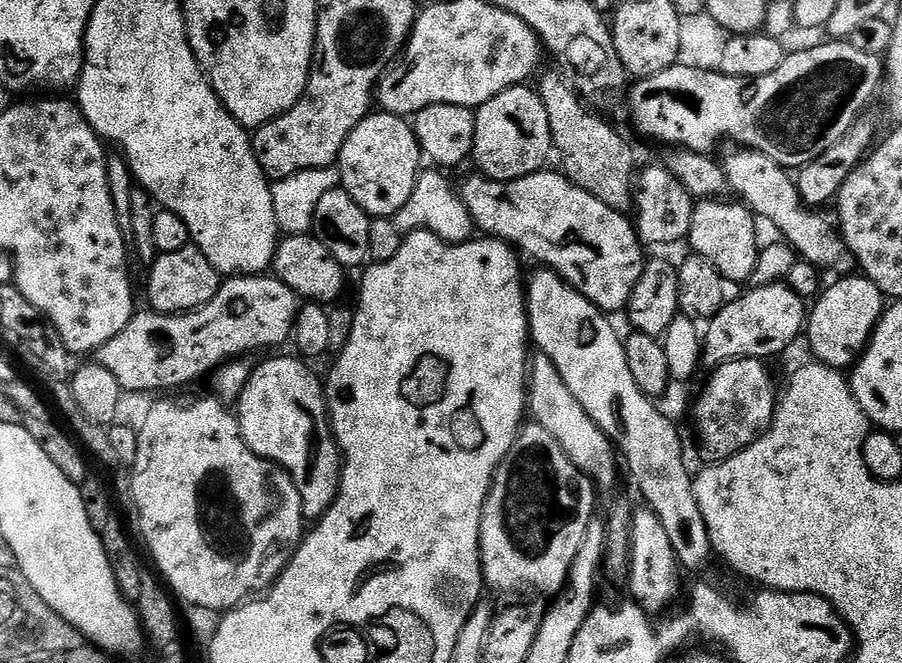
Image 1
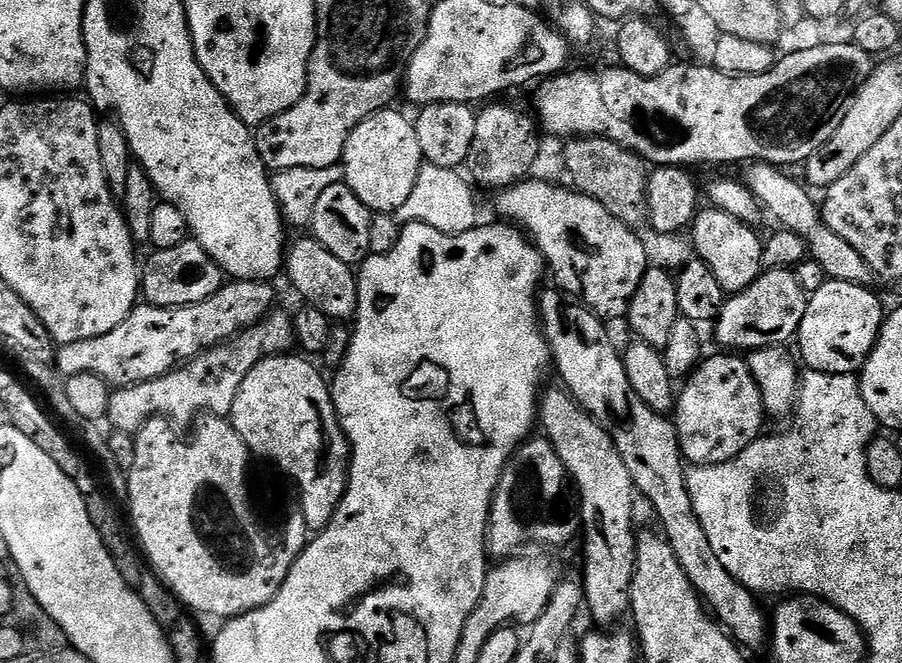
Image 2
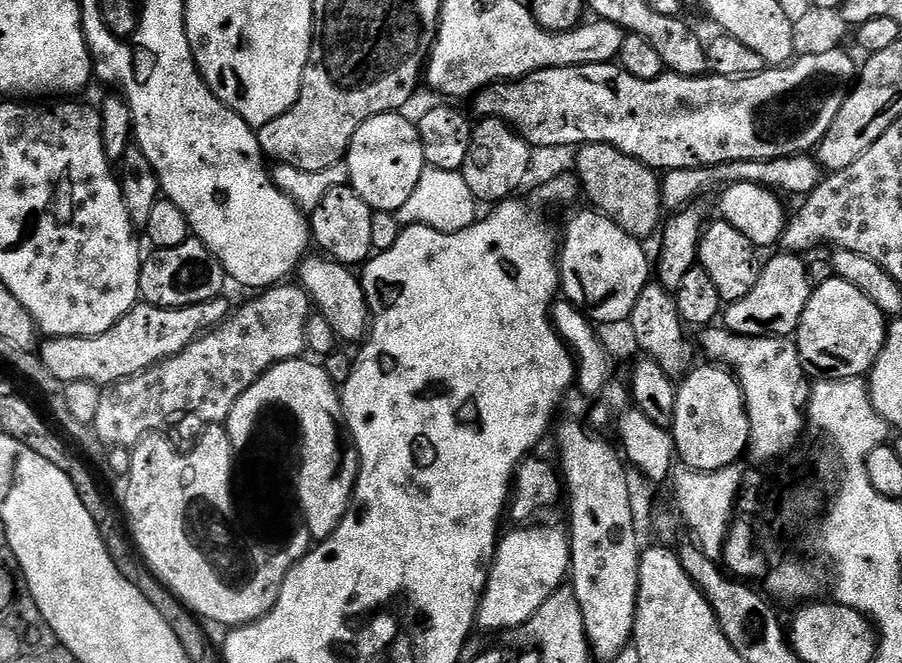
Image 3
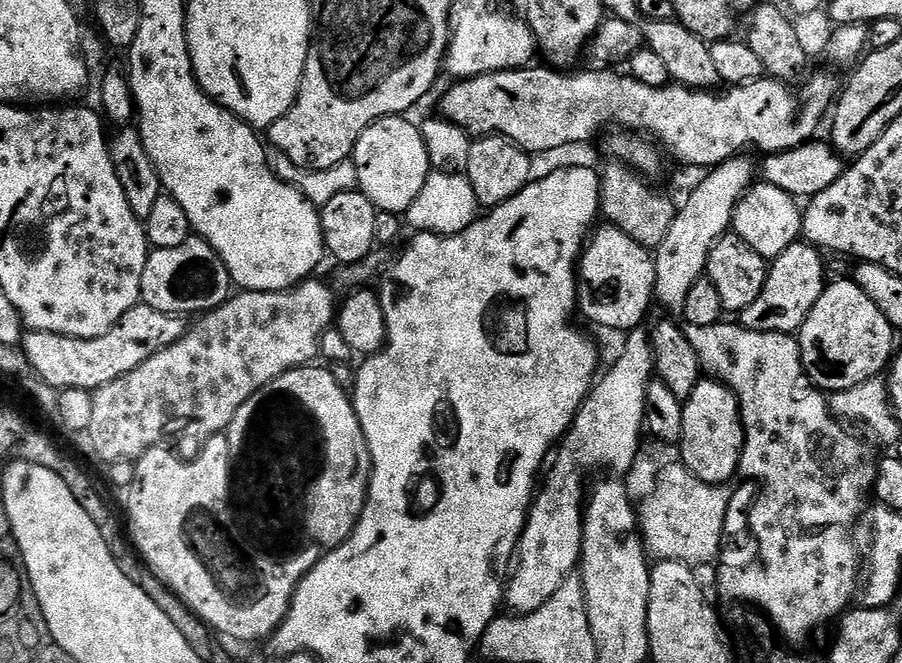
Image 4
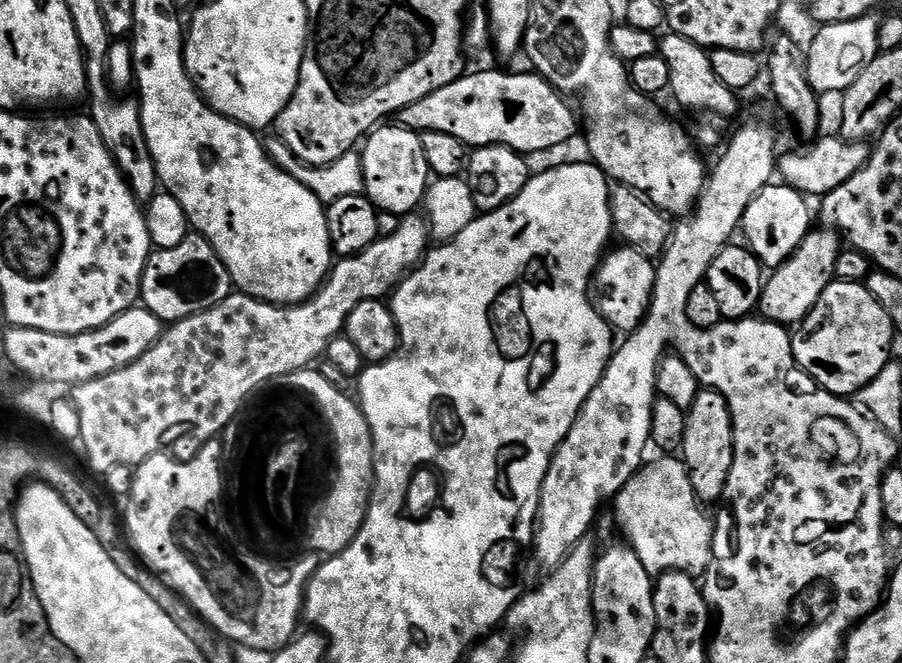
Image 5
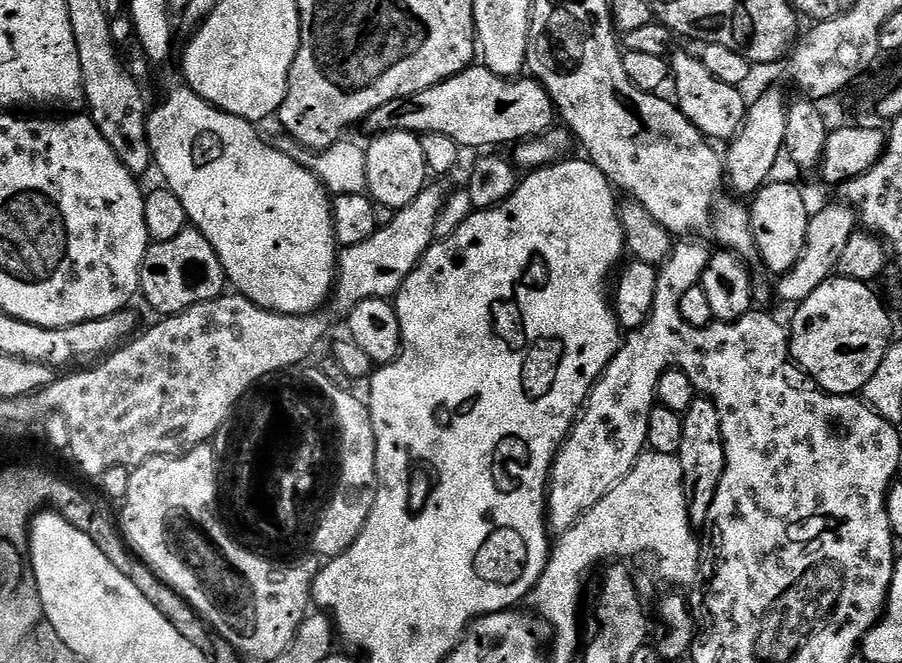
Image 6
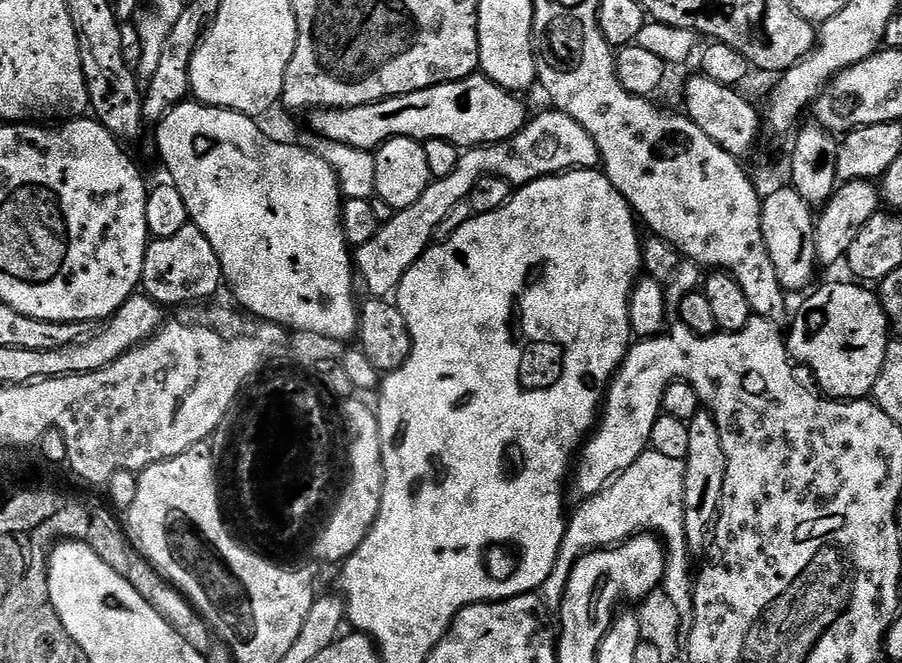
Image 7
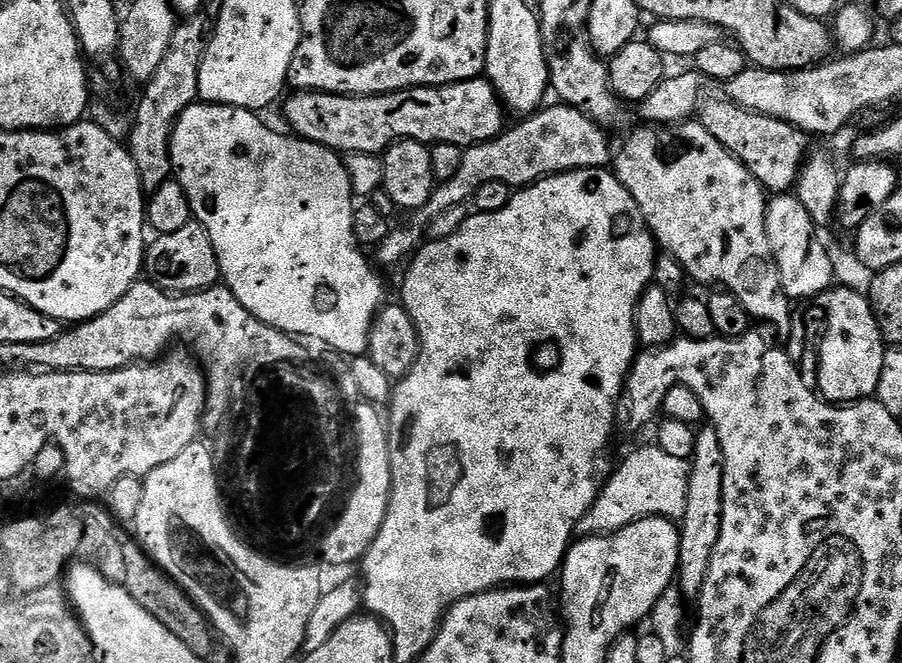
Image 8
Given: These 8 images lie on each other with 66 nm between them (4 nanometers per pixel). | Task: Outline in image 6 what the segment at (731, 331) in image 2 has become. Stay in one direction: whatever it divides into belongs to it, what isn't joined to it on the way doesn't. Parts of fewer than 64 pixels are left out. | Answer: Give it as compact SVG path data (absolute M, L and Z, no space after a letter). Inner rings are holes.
M839 203L822 209L817 216L815 213L809 219L806 230L806 246L803 255L800 256L800 261L791 271L785 272L779 277L780 296L789 306L798 305L806 298L810 298L810 294L814 294L814 290L818 290L818 286L831 280L839 269L846 245L849 244L853 232L857 231L858 228L856 209L847 203Z

